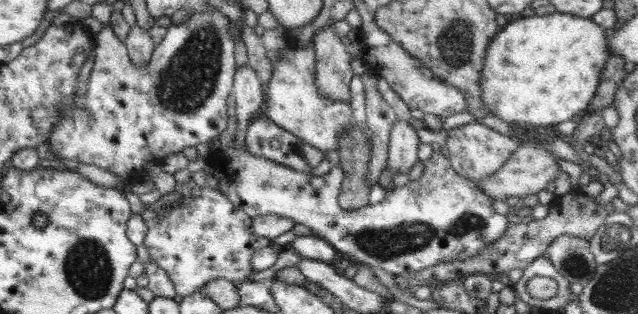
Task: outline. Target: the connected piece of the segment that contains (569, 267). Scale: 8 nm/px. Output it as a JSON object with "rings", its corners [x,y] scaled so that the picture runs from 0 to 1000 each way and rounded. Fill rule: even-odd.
{"rings":[[[881,748],[859,783],[854,812],[868,857],[892,901],[918,908],[934,863],[936,841],[920,764]]]}

